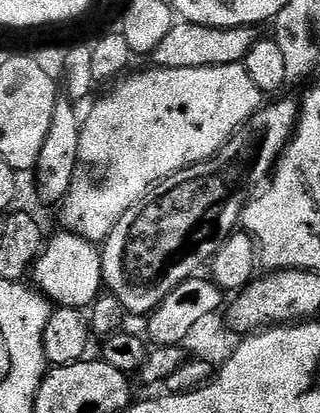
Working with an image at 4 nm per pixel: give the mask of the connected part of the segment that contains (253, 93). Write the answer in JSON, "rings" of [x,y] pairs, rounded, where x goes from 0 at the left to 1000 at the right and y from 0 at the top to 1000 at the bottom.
{"rings":[[[763,157],[734,160],[638,160],[634,165],[463,165],[444,179],[416,179],[369,218],[344,223],[331,237],[316,237],[278,266],[278,278],[263,278],[253,298],[253,337],[247,339],[247,383],[256,404],[278,402],[291,421],[244,419],[200,487],[188,492],[191,523],[203,533],[213,559],[253,569],[256,576],[294,591],[325,588],[344,562],[372,542],[378,525],[394,518],[413,499],[431,496],[441,482],[463,472],[466,462],[516,431],[534,429],[547,416],[559,416],[588,402],[606,402],[625,392],[650,392],[669,383],[709,349],[722,327],[784,283],[800,266],[816,264],[822,254],[822,225],[809,213],[797,213],[797,194],[772,184]]]}

